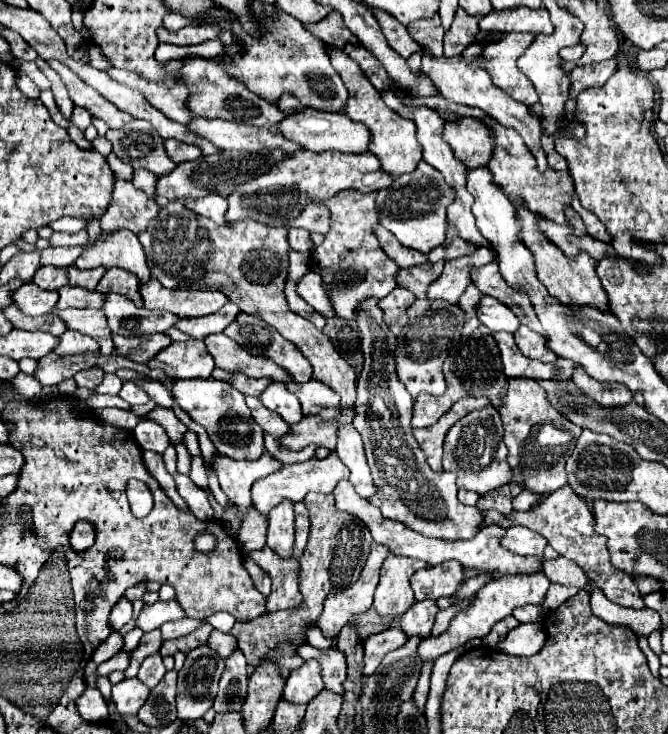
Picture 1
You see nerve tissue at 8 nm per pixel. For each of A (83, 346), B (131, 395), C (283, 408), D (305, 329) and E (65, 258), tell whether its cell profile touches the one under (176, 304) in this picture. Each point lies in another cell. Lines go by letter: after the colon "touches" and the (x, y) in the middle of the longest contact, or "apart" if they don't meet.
A: apart
B: apart
C: apart
D: touches (189, 288)
E: apart

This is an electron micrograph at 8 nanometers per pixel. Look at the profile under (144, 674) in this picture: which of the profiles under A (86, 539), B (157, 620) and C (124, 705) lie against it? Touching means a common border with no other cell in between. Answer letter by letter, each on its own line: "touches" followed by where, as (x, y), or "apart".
A: apart
B: apart
C: touches (142, 683)

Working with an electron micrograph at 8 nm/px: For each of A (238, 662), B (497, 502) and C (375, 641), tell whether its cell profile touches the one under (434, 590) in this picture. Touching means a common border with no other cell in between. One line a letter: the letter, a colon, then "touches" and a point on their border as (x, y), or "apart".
A: apart
B: apart
C: apart

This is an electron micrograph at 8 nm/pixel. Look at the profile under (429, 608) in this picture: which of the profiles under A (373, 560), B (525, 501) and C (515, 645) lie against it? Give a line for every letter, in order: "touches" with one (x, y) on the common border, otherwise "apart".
A: apart
B: apart
C: apart

